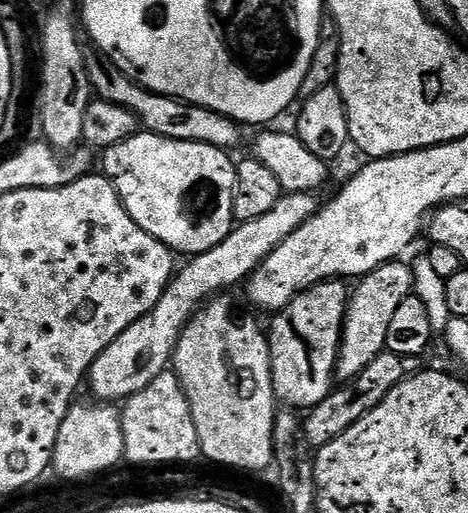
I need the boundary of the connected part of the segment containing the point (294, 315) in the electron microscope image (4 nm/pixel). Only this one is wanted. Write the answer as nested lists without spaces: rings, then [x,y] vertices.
[[[343,280],[321,281],[279,310],[272,321],[268,350],[272,356],[272,389],[277,402],[296,411],[312,409],[332,394],[340,333],[348,310],[350,289]]]

